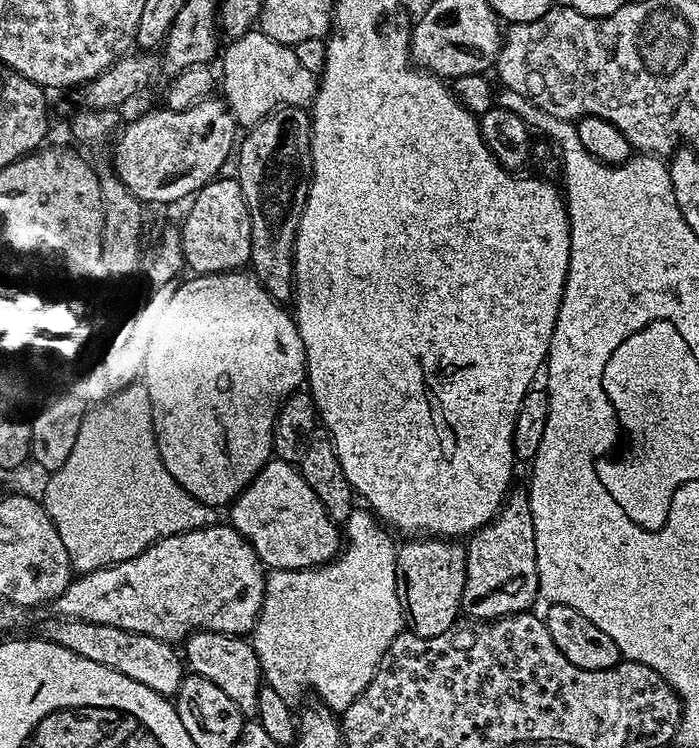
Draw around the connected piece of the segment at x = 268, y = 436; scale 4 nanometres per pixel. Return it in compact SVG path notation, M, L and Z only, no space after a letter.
M248 270L234 272L206 272L185 279L174 290L174 298L162 310L159 322L154 326L150 334L150 347L146 350L146 362L142 373L142 382L150 394L150 406L152 407L152 428L156 431L156 445L160 451L162 462L166 470L170 470L172 477L185 488L190 495L201 500L209 506L216 504L227 505L230 498L235 498L247 488L255 473L261 472L265 464L273 455L272 431L278 410L284 404L285 395L297 391L305 383L308 363L302 346L302 338L296 329L296 321L293 313L288 312L281 301L275 300L260 284L255 275Z

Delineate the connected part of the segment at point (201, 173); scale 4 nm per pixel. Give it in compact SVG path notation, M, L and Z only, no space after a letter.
M216 99L199 100L186 110L161 106L119 129L110 163L130 194L148 206L187 201L221 175L220 167L227 162L228 155L230 160L237 147L238 125L227 101Z

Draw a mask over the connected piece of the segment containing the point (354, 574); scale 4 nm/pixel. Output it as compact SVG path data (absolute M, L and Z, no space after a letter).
M353 510L350 518L342 524L342 550L337 552L333 560L327 564L321 564L319 568L277 568L267 573L264 581L264 601L260 607L260 613L256 619L256 626L250 633L250 643L260 659L260 674L265 685L272 687L289 702L295 702L303 692L312 691L317 701L324 704L330 711L342 714L357 700L370 686L374 674L379 670L382 658L394 642L394 638L399 636L405 629L404 609L397 592L397 572L392 568L392 554L397 550L397 545L388 537L389 531L381 521L377 520L371 511Z

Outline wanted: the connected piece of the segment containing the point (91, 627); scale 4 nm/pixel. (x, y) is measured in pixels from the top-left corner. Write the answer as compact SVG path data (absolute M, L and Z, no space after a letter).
M67 618L51 619L41 626L39 639L66 646L66 650L74 650L74 654L82 654L82 658L90 658L90 662L110 666L110 670L118 670L118 674L126 674L126 678L134 678L134 682L142 682L142 686L150 686L150 690L158 694L175 697L178 686L186 675L186 668L182 663L181 653L177 649L175 652L172 649L175 647L169 641L122 630L118 626L102 626Z

